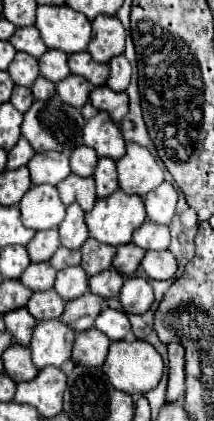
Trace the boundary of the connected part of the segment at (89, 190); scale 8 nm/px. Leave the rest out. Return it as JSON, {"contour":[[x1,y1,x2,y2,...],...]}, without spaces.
{"contour":[[70,174,56,188,60,192,60,200,66,206,70,206,72,202,78,202,80,208,84,212,88,212,96,202,96,190,94,190,94,178,92,176,82,178,78,174]]}

